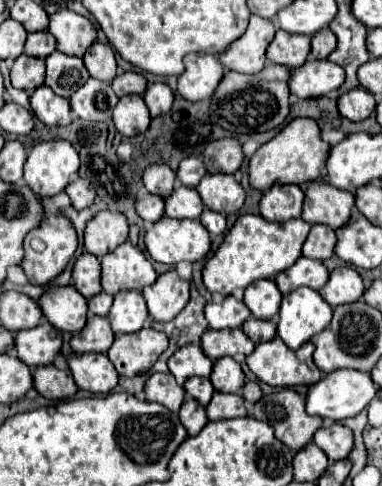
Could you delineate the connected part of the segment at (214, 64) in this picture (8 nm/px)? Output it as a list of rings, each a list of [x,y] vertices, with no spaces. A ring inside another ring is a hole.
[[[186,55],[184,67],[184,73],[178,77],[178,93],[188,101],[210,99],[224,75],[216,55]]]

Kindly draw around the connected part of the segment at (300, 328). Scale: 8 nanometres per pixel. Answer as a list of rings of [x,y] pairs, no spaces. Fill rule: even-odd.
[[[298,287],[282,297],[276,333],[290,349],[298,349],[312,335],[324,331],[330,319],[332,307],[324,303],[320,293],[310,287]]]

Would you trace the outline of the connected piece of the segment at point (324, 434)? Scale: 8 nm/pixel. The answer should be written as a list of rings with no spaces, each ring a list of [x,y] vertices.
[[[332,423],[332,425],[320,427],[314,433],[314,443],[326,453],[328,461],[334,463],[334,461],[348,457],[352,449],[352,431],[344,425]]]

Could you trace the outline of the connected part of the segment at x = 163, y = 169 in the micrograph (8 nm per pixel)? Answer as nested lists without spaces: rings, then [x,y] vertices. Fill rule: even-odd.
[[[154,163],[144,171],[144,187],[160,197],[166,197],[168,191],[172,191],[176,185],[176,173],[164,165],[164,163]]]

